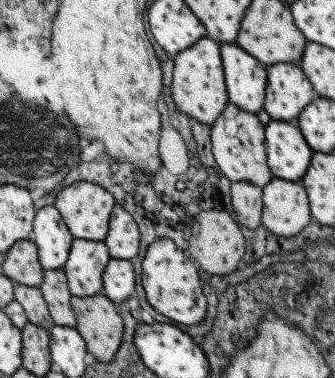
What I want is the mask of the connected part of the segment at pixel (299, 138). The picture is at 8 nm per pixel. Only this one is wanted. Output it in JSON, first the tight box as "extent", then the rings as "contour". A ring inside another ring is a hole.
{"extent":[264,119,314,181],"contour":[[[271,119],[264,126],[267,163],[275,178],[297,181],[311,163],[314,151],[296,123]]]}

